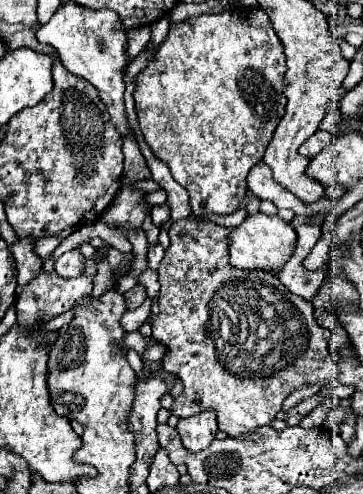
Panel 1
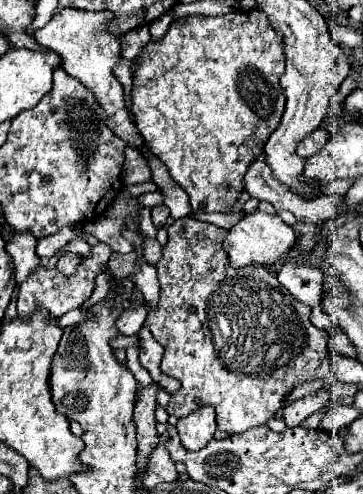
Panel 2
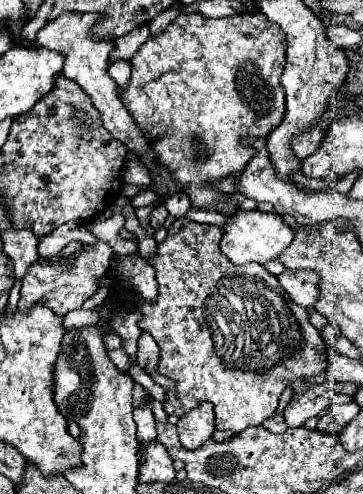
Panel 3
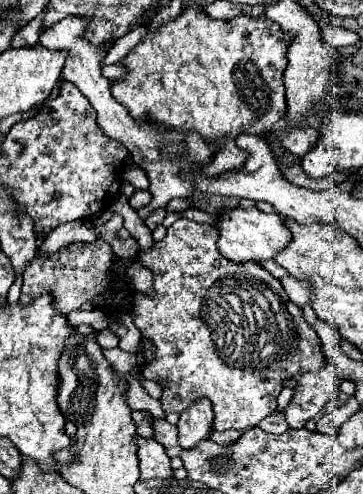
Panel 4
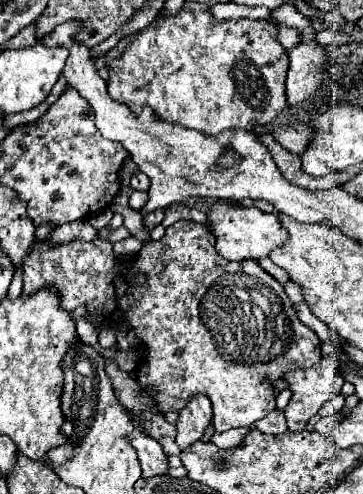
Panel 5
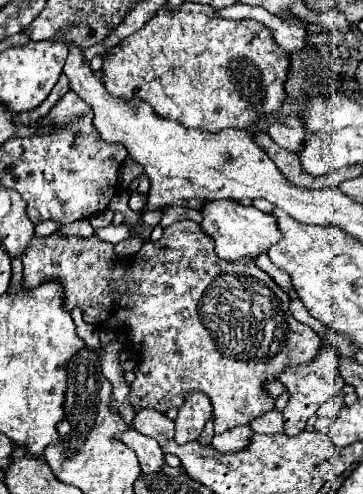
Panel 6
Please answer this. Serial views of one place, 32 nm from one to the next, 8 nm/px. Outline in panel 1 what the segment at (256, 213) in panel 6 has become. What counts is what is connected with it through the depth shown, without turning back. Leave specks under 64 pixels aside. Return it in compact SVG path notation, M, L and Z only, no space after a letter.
M262 212L254 214L254 216L246 216L246 220L230 232L230 240L228 240L230 264L234 268L242 268L242 270L260 268L260 270L280 272L282 266L294 254L294 248L296 248L294 228L290 224L286 224L284 220L280 220L278 216L268 216Z

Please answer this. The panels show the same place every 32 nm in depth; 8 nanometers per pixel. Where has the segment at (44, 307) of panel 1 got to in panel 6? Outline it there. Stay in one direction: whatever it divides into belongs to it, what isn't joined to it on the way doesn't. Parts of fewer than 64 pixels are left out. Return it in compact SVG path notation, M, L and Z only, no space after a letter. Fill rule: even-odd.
M180 220L164 228L160 240L144 242L140 252L130 260L120 260L114 246L98 236L60 236L60 232L46 238L34 236L24 250L22 264L27 288L54 278L66 288L66 310L80 308L84 322L112 332L126 332L130 340L128 348L132 348L132 360L136 362L136 380L132 382L128 396L128 402L134 408L166 412L172 406L180 408L186 392L202 390L214 406L214 434L250 424L254 418L272 410L274 400L266 396L262 386L286 368L316 358L322 344L310 326L292 318L288 310L288 294L284 294L284 290L276 286L276 282L254 264L254 260L220 260L214 254L212 238L202 234L200 226L192 220ZM64 258L74 258L72 266L66 266Z

